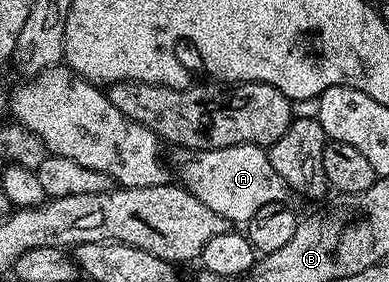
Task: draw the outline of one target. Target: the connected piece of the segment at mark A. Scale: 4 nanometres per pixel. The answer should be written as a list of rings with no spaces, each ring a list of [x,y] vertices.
[[[234,145],[220,149],[197,149],[176,152],[175,165],[179,168],[178,180],[205,207],[217,211],[227,222],[246,223],[265,203],[286,202],[287,184],[273,171],[267,149],[261,145]]]

